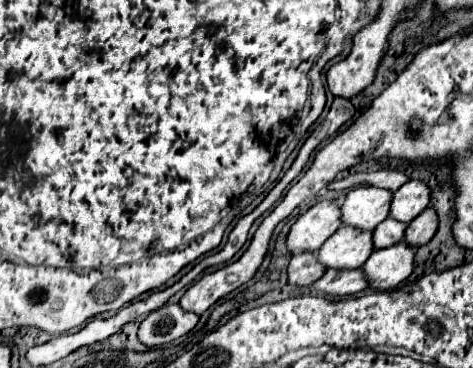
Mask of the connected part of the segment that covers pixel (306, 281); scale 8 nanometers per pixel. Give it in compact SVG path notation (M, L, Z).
M300 252L294 254L288 266L288 284L292 286L310 286L320 276L324 276L326 268L316 262L316 252Z

